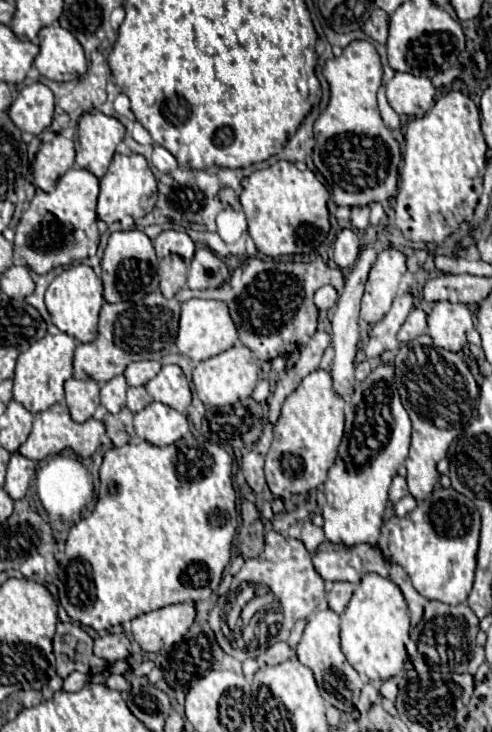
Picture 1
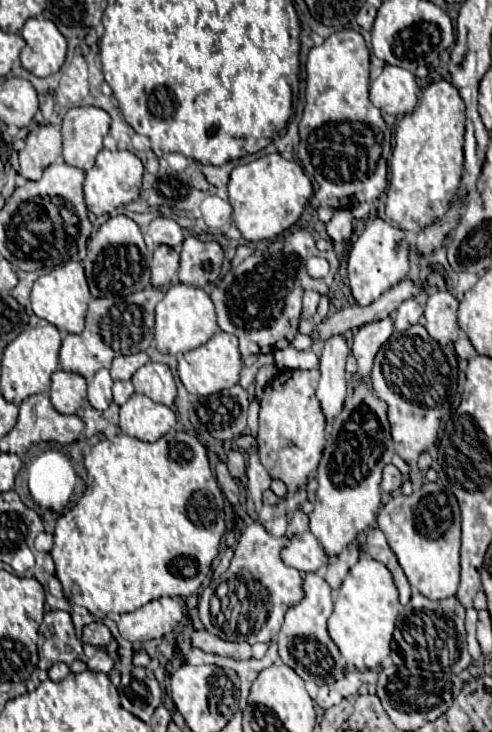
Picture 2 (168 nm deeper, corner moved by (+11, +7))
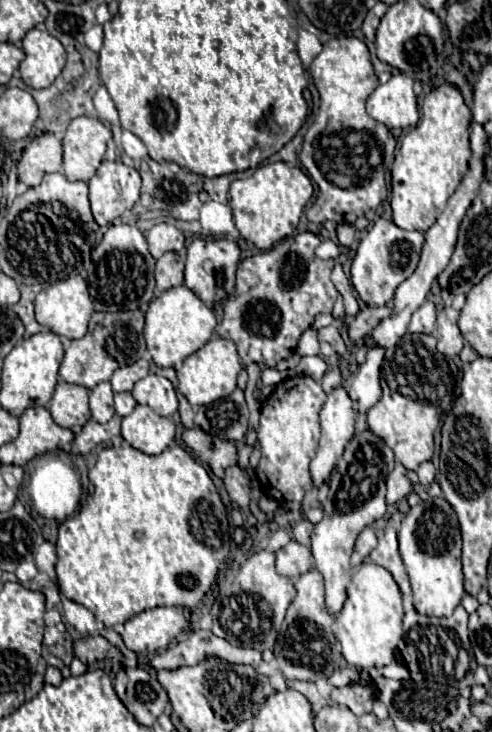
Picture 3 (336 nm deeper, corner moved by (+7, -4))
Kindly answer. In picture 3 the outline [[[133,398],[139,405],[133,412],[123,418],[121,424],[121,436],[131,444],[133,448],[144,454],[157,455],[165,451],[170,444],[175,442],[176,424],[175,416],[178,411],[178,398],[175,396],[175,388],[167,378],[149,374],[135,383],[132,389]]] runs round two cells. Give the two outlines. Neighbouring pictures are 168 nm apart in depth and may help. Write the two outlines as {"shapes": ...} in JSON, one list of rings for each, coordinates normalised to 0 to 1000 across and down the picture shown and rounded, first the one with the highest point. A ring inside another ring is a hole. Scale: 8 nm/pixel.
{"shapes":[[[[303,511],[274,523],[270,544],[283,553],[299,553],[323,568],[356,571],[362,561],[362,544],[356,530],[339,516]]],[[[278,553],[250,571],[246,596],[293,620],[319,622],[356,604],[356,574],[315,566],[299,553]]]]}

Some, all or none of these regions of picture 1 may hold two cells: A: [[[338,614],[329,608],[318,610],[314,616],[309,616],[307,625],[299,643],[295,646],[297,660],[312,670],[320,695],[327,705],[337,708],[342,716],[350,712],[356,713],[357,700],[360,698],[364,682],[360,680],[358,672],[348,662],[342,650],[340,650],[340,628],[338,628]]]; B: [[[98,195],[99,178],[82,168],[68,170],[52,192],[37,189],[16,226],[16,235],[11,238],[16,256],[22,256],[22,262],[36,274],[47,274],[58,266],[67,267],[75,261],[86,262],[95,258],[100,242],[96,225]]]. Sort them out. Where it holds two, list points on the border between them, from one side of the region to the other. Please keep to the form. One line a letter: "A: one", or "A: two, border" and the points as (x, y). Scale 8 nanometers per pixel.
A: one
B: one

